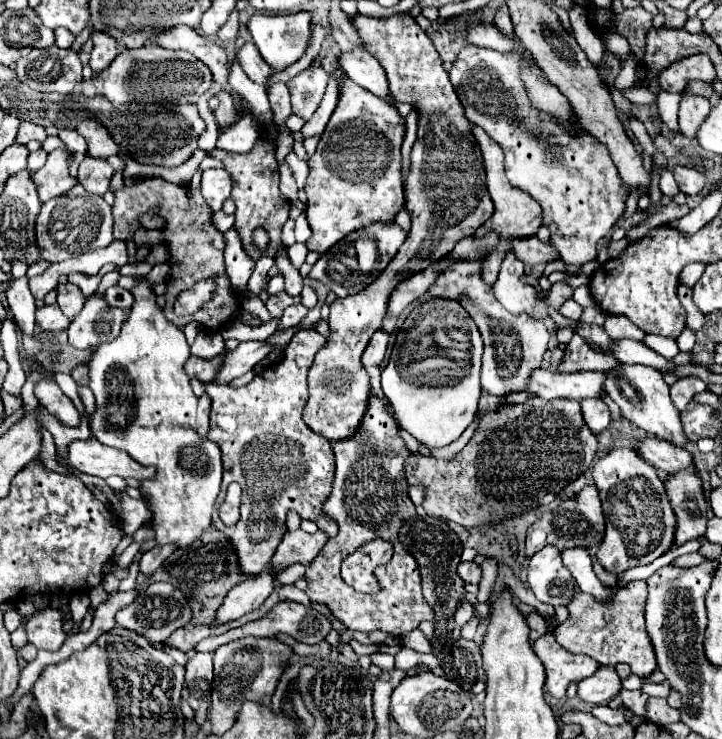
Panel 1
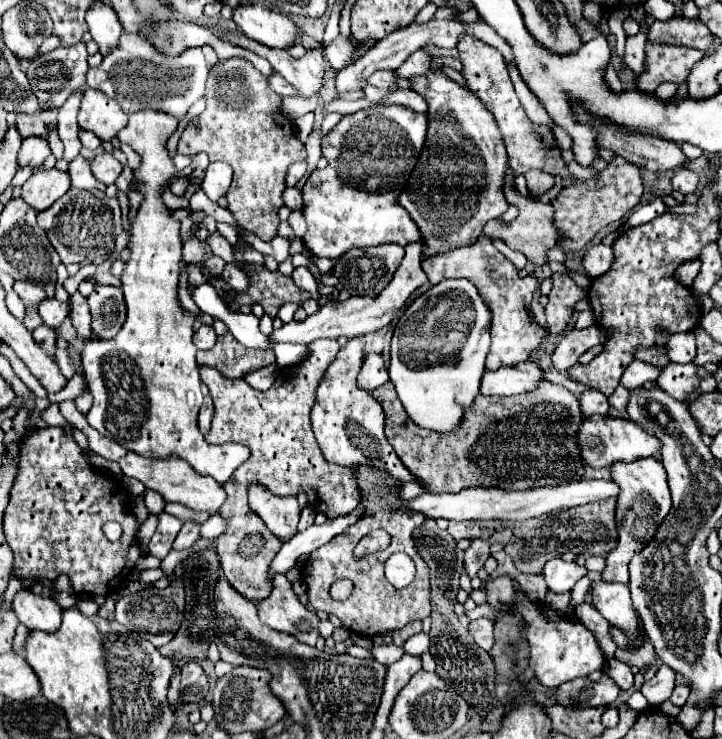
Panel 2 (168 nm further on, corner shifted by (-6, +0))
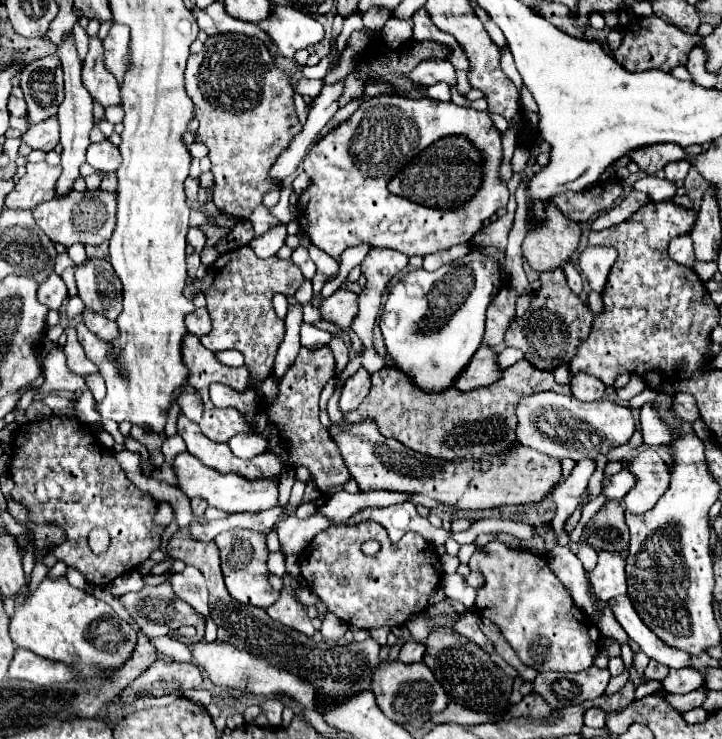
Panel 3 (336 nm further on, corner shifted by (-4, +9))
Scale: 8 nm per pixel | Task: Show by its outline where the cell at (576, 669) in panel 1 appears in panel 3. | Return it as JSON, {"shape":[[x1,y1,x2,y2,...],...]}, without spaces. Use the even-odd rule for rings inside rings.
{"shape":[[492,540,482,546,482,550,476,550,468,562,470,570,478,570,484,576,484,584,476,590,476,612,478,616,488,618,498,626,506,642,514,648,514,652,526,666,538,672,582,672,594,664,594,656,598,654,600,644,600,630,590,616,578,612,570,592,550,570,546,560,546,556,538,556,526,550,514,550,498,540]]}

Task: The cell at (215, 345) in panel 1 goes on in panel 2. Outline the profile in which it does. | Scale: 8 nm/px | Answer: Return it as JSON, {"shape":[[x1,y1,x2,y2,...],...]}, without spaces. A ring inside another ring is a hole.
{"shape":[[200,325,198,331,194,333,194,345,198,349,212,349,216,343,216,333,210,325]]}

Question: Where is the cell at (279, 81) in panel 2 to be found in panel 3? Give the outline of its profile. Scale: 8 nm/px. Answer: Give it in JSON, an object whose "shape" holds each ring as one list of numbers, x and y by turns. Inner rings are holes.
{"shape":[[302,78,294,88,302,94,302,96,310,96,310,98,316,98,320,94,324,86,324,80,308,80,308,78]]}

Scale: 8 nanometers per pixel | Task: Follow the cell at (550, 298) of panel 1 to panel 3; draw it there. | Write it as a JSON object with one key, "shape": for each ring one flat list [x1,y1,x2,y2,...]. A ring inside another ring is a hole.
{"shape":[[544,272,540,274,540,282,542,286,534,292,534,300,530,304,530,312,534,314,516,318,516,322,510,324,504,342,506,346,522,350,526,360,536,368,552,372,560,364,568,364,574,358,580,342,590,334,594,314,576,294,572,294,564,272]]}

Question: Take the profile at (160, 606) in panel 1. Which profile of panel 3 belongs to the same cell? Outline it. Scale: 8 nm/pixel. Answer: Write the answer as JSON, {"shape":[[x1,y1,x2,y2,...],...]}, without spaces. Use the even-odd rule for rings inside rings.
{"shape":[[170,582,156,588,144,586,144,590,124,594,120,600,146,636,166,636,170,628,180,626,204,626,204,620,190,604,174,598]]}

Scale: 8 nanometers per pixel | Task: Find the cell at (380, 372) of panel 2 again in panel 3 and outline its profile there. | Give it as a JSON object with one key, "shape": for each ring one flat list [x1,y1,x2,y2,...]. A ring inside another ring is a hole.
{"shape":[[360,368,352,378,346,380,340,392,340,412,346,414,360,406,360,402,368,396,370,390,370,374,366,368]]}

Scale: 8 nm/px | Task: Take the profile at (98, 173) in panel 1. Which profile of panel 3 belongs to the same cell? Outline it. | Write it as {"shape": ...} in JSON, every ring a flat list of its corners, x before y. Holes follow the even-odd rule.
{"shape":[[104,140,104,142,98,142,98,144,90,144,88,148,88,154,86,154,86,160,88,164,92,164,96,170,102,170,102,172,112,172,118,168,118,164,122,162,122,156,120,156,120,150]]}

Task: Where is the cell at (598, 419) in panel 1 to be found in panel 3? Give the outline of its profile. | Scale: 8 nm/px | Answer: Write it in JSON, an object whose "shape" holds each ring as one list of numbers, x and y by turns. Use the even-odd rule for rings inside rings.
{"shape":[[586,374,572,376,570,388,572,388,572,394,582,402,594,402,606,396,606,386,598,382,598,378,586,376]]}

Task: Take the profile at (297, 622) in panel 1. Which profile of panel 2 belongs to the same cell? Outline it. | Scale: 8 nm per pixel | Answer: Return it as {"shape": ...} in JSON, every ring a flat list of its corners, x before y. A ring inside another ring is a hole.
{"shape":[[274,577,272,593,258,603,258,617,266,627,284,631,306,645,316,645,320,637,318,615,298,601,286,577]]}

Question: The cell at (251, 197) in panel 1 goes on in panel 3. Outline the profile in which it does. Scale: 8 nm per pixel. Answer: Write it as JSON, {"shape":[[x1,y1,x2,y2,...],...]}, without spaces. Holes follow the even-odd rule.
{"shape":[[234,32,214,34,206,38,202,52,190,54,186,66,186,90,196,104,196,120,200,122,196,130,198,142,204,142,208,146,208,158,212,162,212,174,216,178,212,200,220,212,234,216,236,220,244,220,258,204,262,204,262,196,268,190,280,186,268,178,270,164,274,164,278,152,286,148,290,136,302,130,294,108,294,90,290,86,288,74,276,66,274,56,258,38]]}

